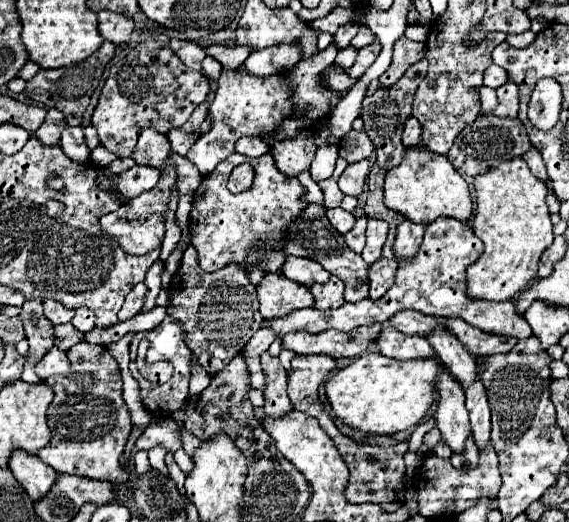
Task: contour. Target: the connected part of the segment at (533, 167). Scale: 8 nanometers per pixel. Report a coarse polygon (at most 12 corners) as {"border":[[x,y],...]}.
{"border":[[536,147],[528,151],[524,161],[536,177],[548,183],[546,167]]}

